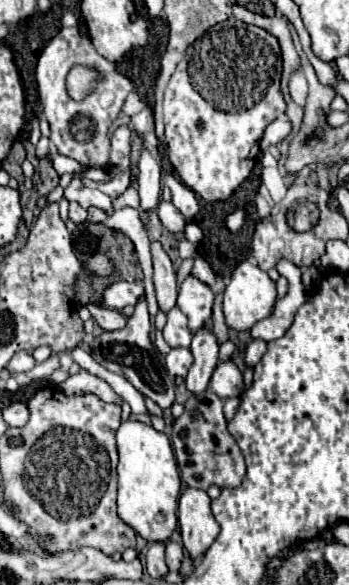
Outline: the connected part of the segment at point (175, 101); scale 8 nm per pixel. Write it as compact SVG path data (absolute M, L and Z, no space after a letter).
M238 19L210 27L194 41L168 79L162 101L168 159L186 187L204 201L224 201L252 173L266 127L284 115L278 39Z

